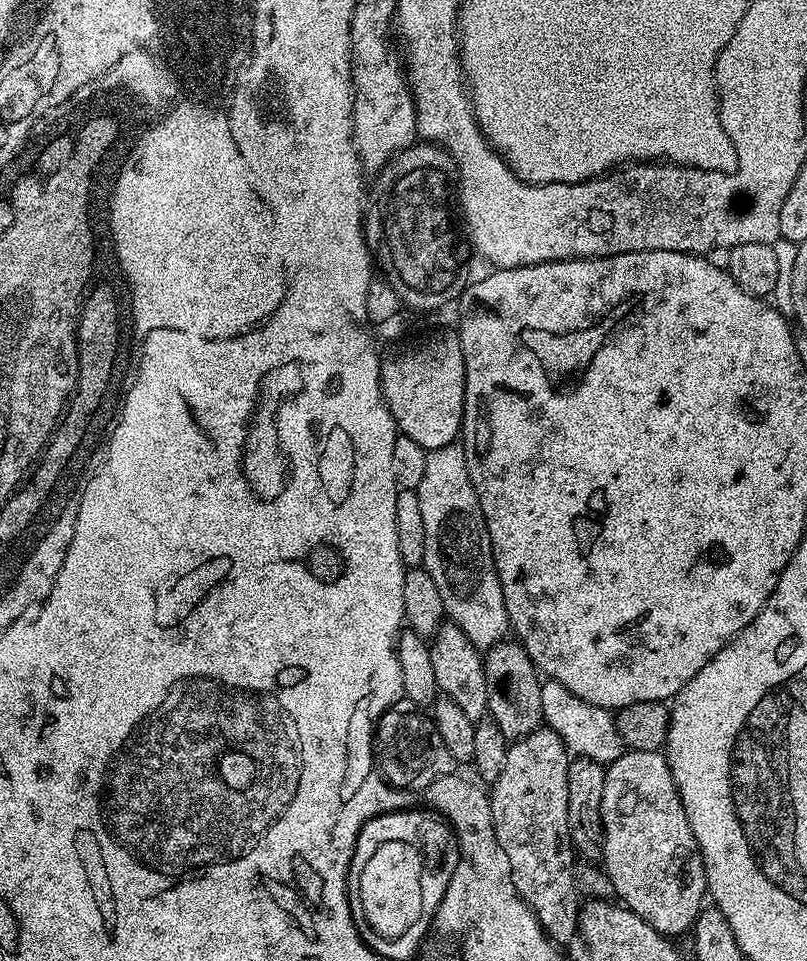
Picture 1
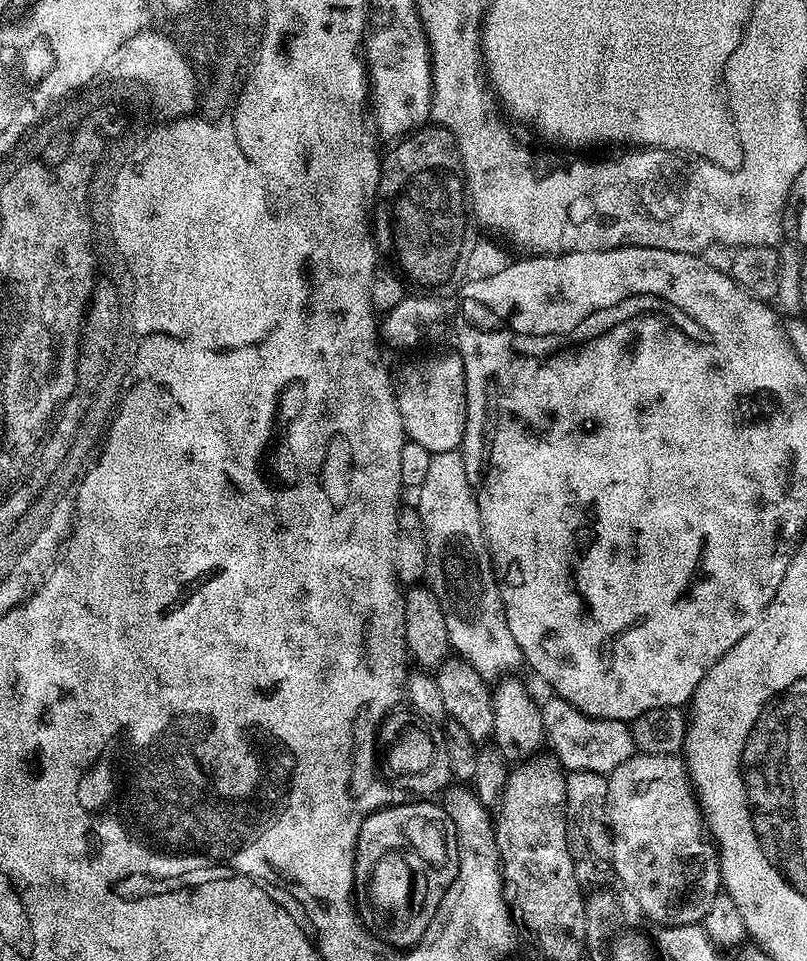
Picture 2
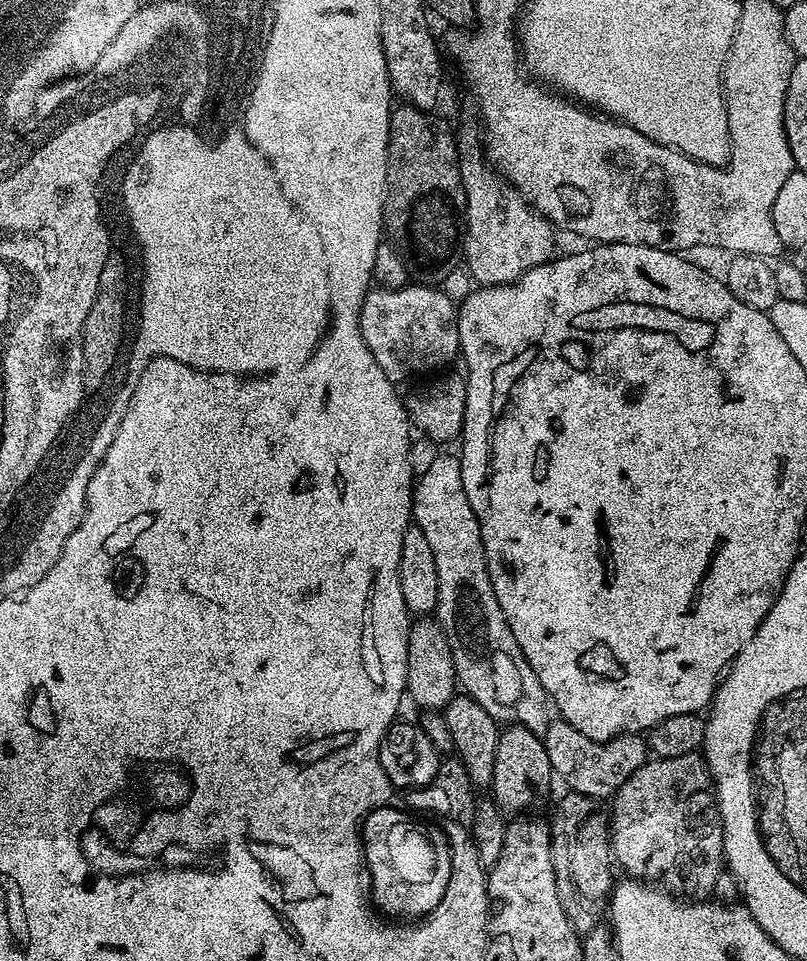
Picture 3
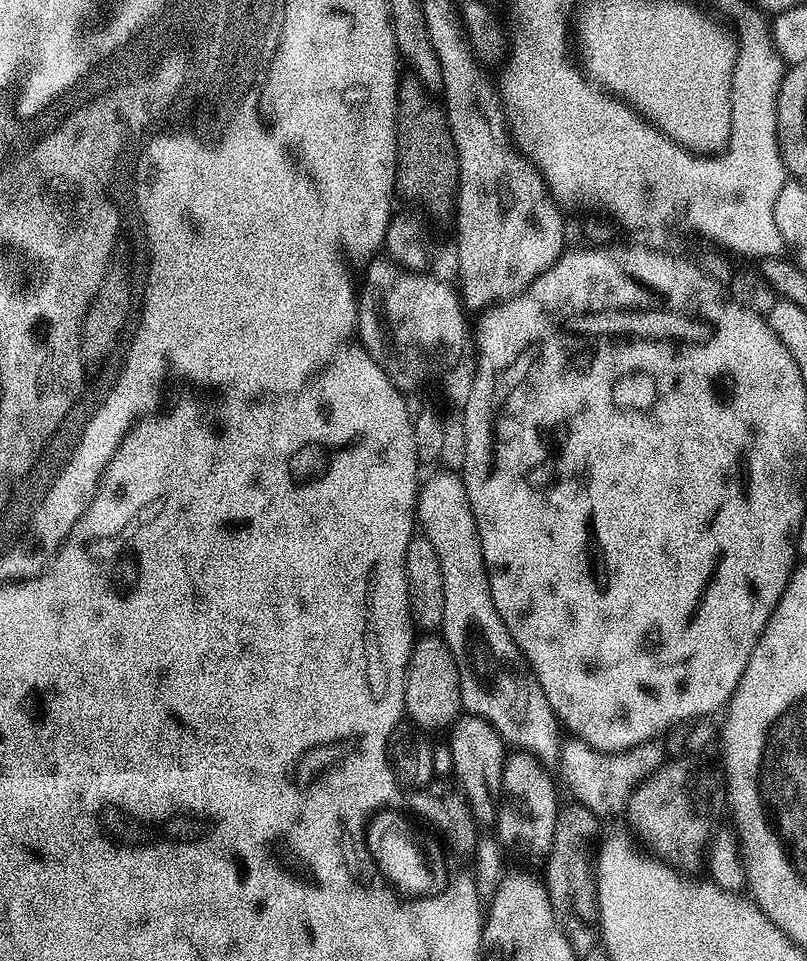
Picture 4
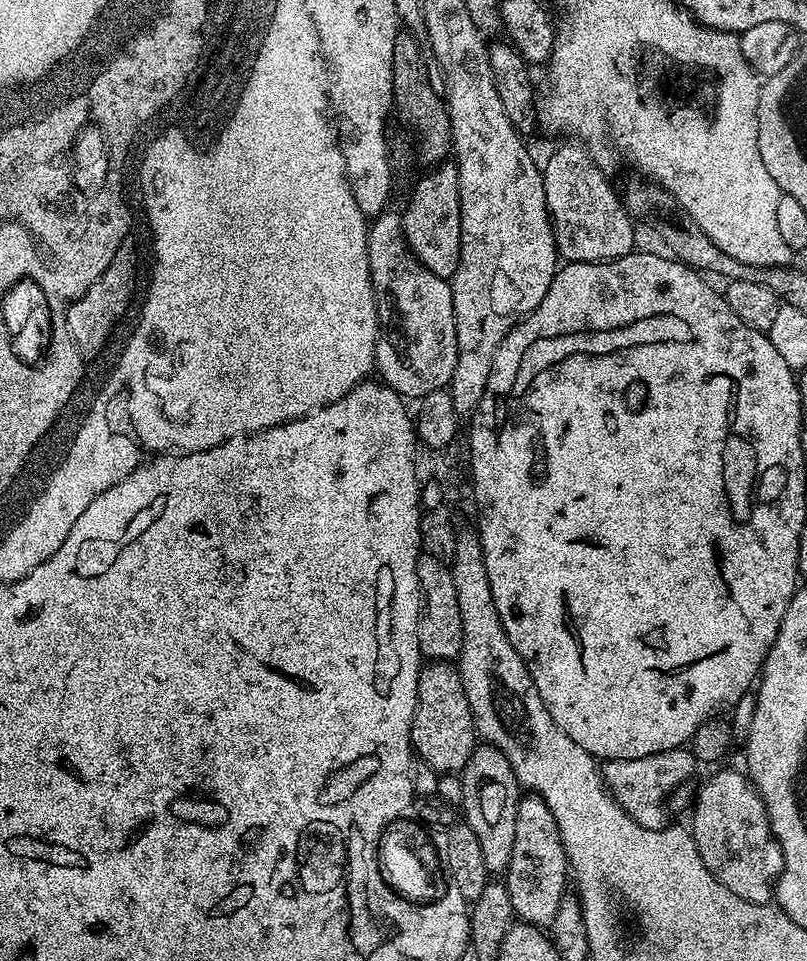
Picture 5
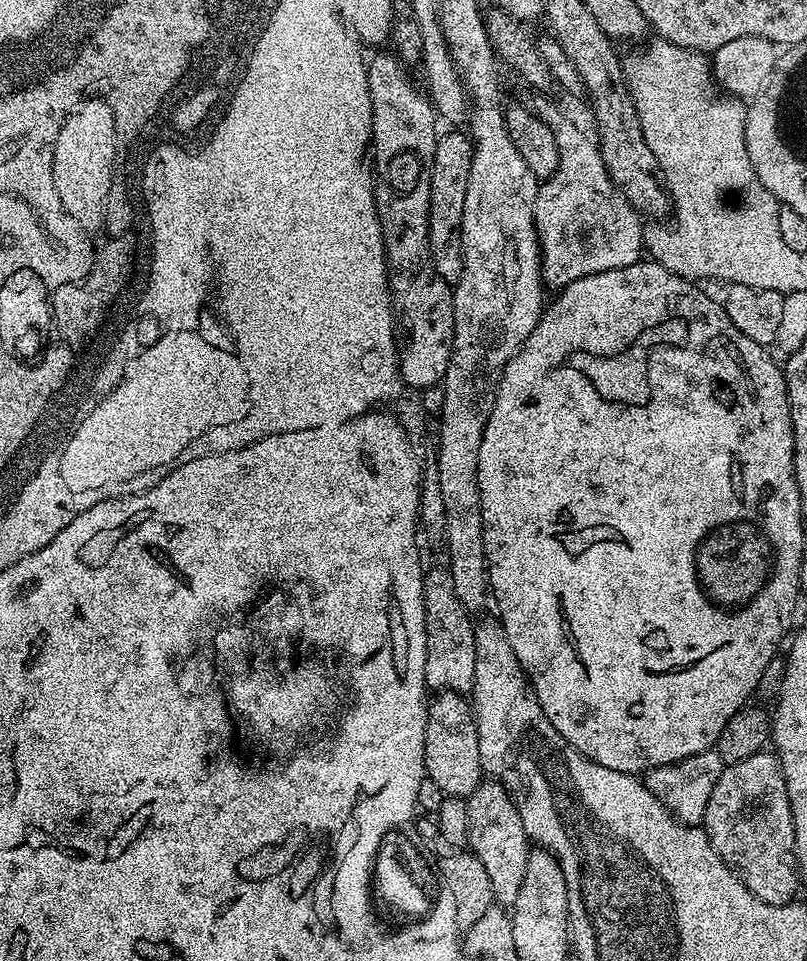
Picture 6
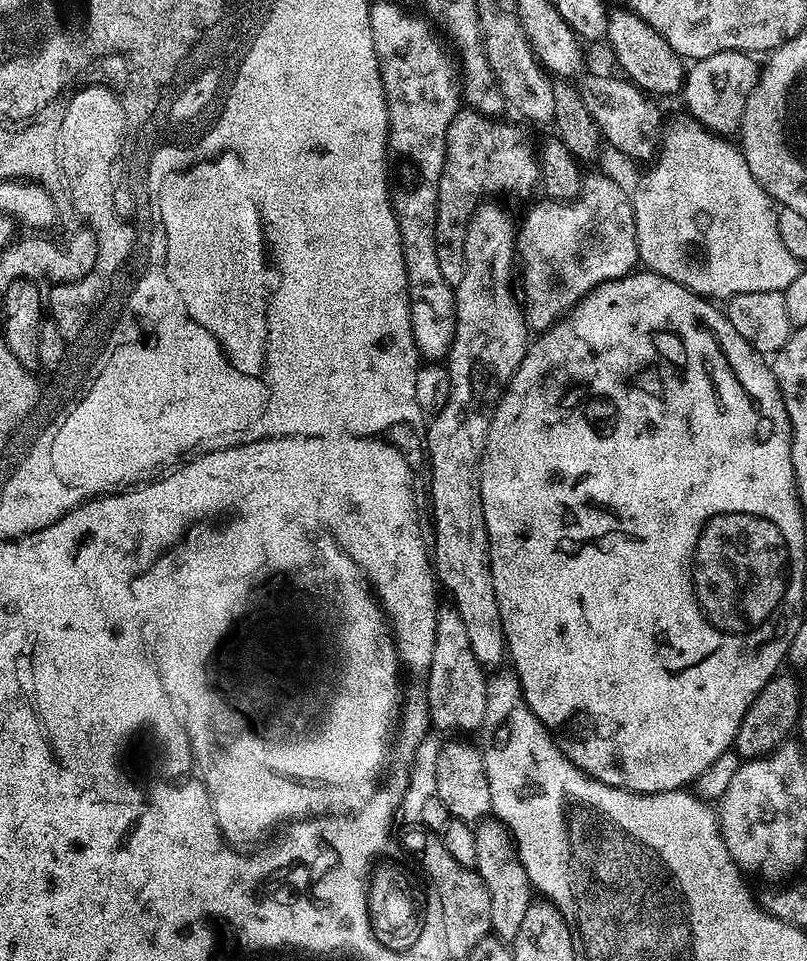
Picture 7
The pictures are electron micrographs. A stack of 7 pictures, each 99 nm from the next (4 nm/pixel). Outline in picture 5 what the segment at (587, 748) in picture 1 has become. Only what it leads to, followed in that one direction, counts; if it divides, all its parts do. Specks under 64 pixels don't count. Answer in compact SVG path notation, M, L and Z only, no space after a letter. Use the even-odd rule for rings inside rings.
M687 747L674 750L662 750L648 758L630 758L629 760L603 761L604 782L612 797L624 807L640 824L648 824L648 784L656 796L675 793L676 789L687 785L688 779L698 769L698 761Z

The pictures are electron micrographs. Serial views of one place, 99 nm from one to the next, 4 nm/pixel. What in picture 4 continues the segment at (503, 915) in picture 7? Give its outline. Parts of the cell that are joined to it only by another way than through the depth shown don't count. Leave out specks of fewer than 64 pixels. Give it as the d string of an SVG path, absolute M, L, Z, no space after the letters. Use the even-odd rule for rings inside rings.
M471 714L461 715L453 725L450 735L452 735L450 747L454 758L454 780L459 791L468 799L472 817L477 825L495 825L500 817L500 802L504 790L506 759L504 739L498 734L498 730L494 730L494 726L490 726L482 717Z

